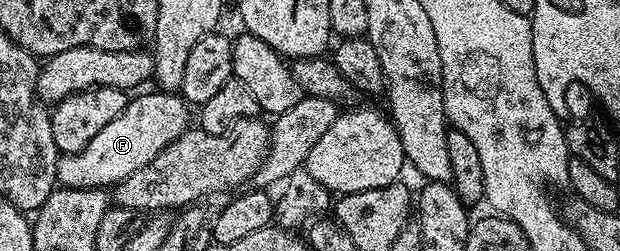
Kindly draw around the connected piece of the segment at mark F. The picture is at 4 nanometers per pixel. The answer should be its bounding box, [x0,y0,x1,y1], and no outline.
[55,90,188,188]

